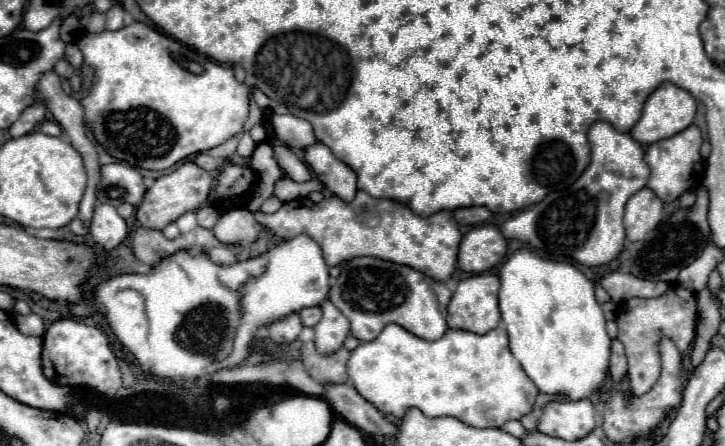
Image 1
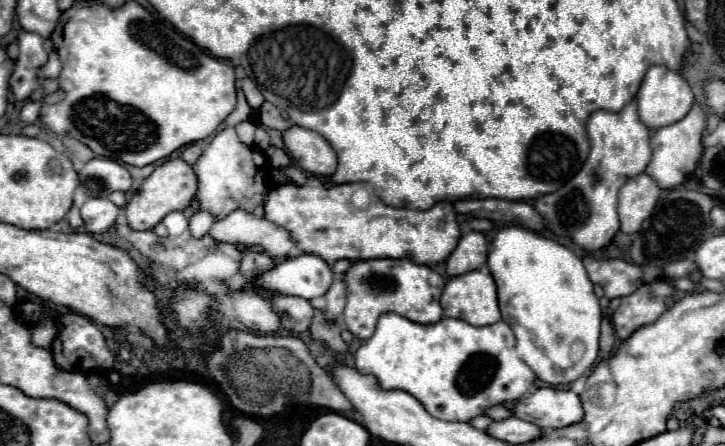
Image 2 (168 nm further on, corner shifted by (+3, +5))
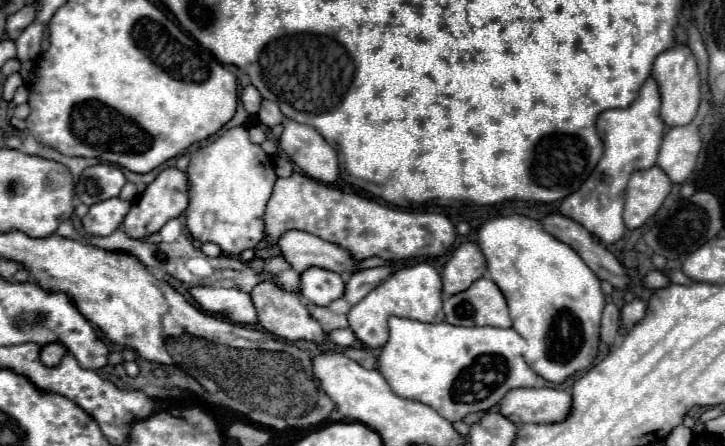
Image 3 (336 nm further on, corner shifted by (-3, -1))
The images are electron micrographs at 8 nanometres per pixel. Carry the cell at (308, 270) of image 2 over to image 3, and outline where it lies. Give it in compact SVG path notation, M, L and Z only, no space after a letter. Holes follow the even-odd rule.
M308 268L302 272L300 294L314 306L328 306L344 294L344 280L340 274L324 268Z

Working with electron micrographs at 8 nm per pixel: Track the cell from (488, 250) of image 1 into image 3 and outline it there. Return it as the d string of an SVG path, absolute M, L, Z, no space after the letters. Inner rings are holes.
M474 242L460 244L442 270L442 292L452 296L464 292L476 278L482 278L486 272L484 254Z

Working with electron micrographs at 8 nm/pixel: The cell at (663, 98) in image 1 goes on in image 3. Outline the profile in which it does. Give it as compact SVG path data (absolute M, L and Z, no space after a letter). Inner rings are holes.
M676 44L670 50L662 52L656 62L654 62L654 70L652 70L654 80L660 86L660 94L662 94L662 110L660 116L668 126L686 126L694 120L696 110L700 106L700 74L698 74L698 66L696 66L696 58L692 54L692 50L686 44Z

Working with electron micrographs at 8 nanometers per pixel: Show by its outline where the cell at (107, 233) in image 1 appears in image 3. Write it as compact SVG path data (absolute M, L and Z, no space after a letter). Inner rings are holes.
M110 198L98 204L92 204L88 214L82 218L84 230L92 236L112 234L124 220L124 214L130 210L130 202L122 198Z

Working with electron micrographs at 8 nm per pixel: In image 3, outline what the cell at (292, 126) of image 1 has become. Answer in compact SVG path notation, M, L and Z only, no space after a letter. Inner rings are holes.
M262 100L262 106L258 110L258 118L268 128L272 128L276 124L282 124L282 120L284 120L284 116L282 116L280 108L276 106L276 102L268 102L268 100Z

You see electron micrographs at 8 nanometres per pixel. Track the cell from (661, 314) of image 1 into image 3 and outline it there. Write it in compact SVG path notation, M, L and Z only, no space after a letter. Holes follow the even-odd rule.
M632 300L622 308L622 324L626 328L632 328L636 322L640 322L640 318L644 316L646 310L646 302L642 300Z

